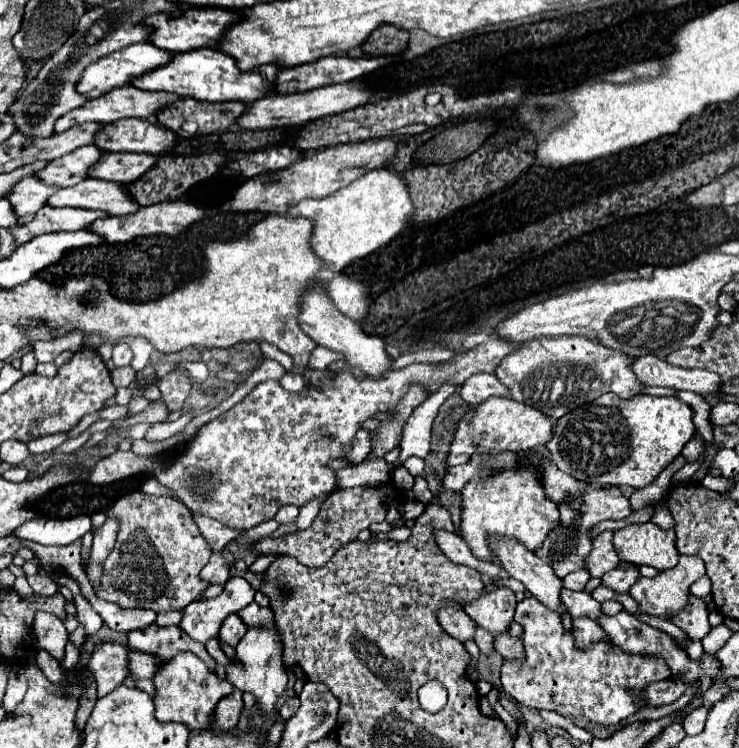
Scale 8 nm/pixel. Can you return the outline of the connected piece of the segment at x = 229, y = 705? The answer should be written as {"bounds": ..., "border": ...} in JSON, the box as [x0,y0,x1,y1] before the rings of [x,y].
{"bounds":[203,689,243,731],"border":[[[235,689],[231,695],[223,697],[223,701],[217,703],[215,713],[211,717],[211,725],[203,731],[233,731],[239,723],[239,715],[243,711],[243,699],[241,699],[241,691]]]}

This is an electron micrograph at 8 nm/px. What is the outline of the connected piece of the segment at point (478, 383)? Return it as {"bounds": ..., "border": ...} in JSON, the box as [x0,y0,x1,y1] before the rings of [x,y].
{"bounds":[461,373,509,407],"border":[[[475,373],[461,387],[461,397],[471,407],[481,405],[483,401],[487,401],[493,395],[509,397],[509,389],[505,385],[501,385],[493,373]]]}

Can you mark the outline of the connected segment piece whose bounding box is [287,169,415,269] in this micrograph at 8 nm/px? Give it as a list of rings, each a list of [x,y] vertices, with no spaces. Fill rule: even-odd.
[[[373,169],[325,199],[301,201],[287,215],[311,219],[315,223],[311,239],[313,251],[331,263],[333,269],[343,269],[343,265],[389,245],[389,241],[393,241],[401,229],[411,223],[413,213],[415,207],[409,197],[407,181],[393,169]]]

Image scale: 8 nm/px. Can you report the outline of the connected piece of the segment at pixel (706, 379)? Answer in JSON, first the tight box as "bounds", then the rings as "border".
{"bounds":[631,355,719,395],"border":[[[655,355],[635,357],[631,363],[631,369],[635,377],[643,385],[661,385],[671,389],[685,389],[695,391],[699,395],[719,391],[719,375],[703,369],[681,369],[669,365],[665,359],[659,359]]]}

